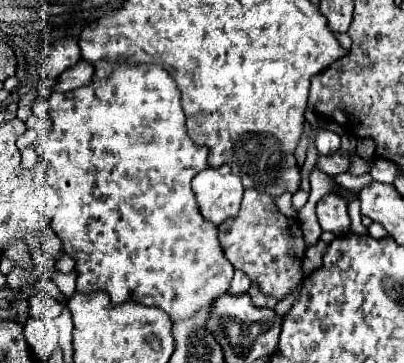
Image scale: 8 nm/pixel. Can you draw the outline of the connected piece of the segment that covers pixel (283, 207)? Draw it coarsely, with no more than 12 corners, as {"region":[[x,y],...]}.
{"region":[[292,193],[274,197],[276,207],[286,217],[296,217]]}

